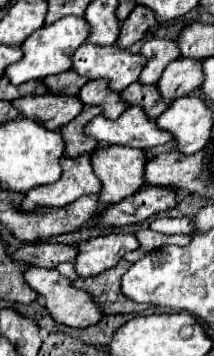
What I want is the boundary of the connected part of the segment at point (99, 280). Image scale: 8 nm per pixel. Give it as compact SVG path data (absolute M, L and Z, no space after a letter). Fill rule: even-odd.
M121 259L113 269L107 269L99 275L87 277L87 279L75 279L73 285L77 289L85 289L87 293L91 293L93 301L99 305L99 309L103 309L107 315L115 315L115 313L133 313L133 311L143 311L149 305L141 305L141 303L133 303L129 299L125 299L121 295L121 277L123 273L131 267L131 263L127 263L125 259Z

